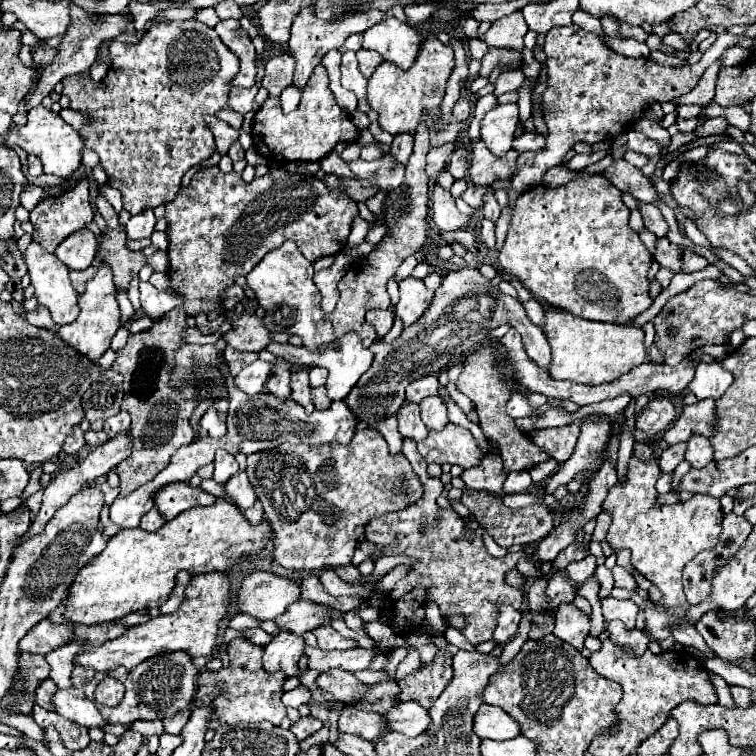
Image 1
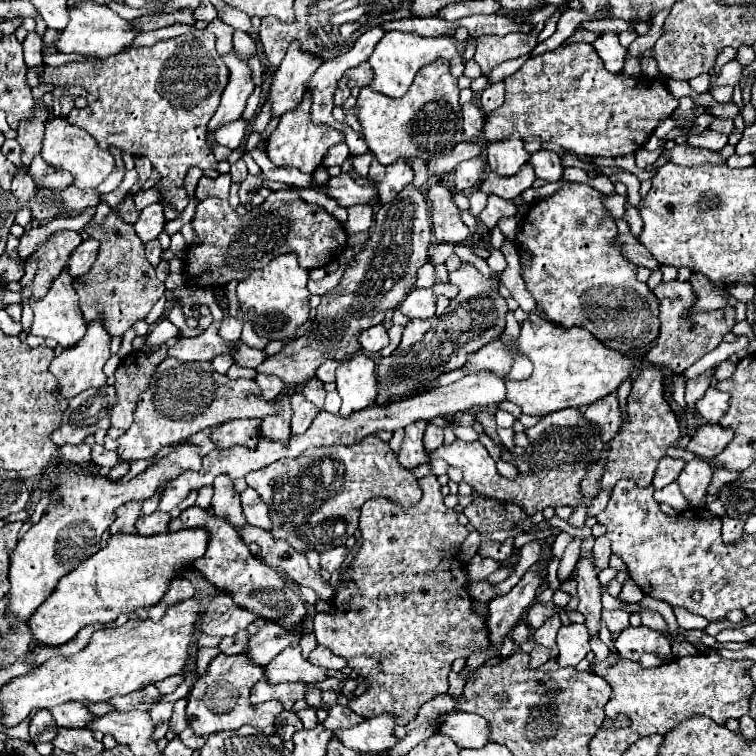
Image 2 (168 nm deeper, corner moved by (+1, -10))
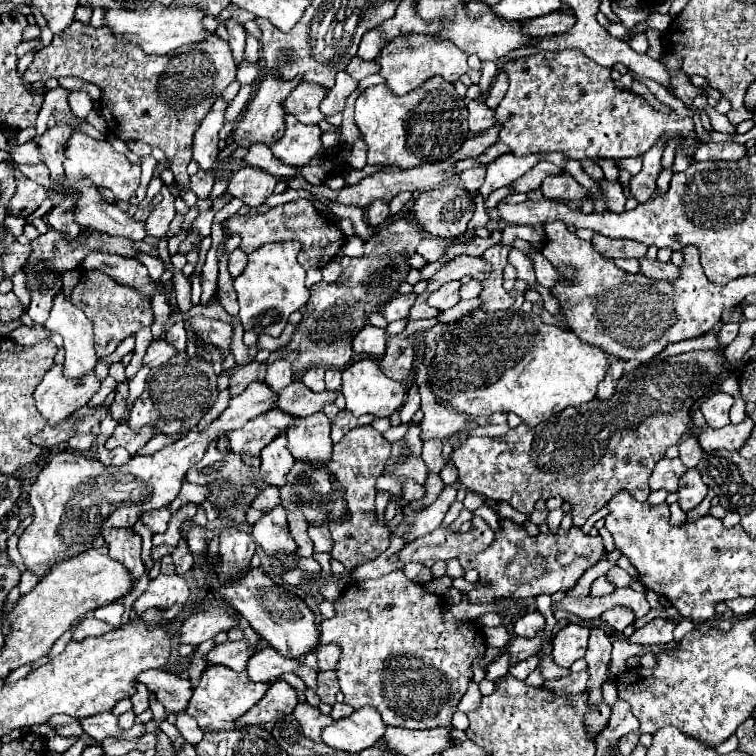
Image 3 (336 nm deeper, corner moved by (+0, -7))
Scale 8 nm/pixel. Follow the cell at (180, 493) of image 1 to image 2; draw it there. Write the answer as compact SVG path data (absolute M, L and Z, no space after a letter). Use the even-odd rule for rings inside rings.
M192 506L188 510L184 510L180 516L172 518L168 530L176 532L176 530L184 530L184 528L204 528L208 532L208 548L206 554L200 556L198 560L194 560L194 568L198 572L202 572L202 576L216 586L218 590L230 594L234 598L234 602L256 614L258 618L264 620L272 620L278 622L280 626L284 626L286 630L294 630L300 628L308 610L306 610L306 602L286 584L286 580L268 564L260 562L250 550L248 546L242 542L242 538L238 536L238 532L226 522L226 520L218 520L214 516L210 516L210 512Z

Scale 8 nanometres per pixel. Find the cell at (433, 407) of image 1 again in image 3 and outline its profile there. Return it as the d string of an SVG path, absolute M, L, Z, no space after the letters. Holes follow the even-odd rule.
M429 439L423 443L421 457L423 457L425 465L429 467L429 471L433 471L433 473L439 473L445 465L445 459L441 457L441 449L443 449L441 439Z

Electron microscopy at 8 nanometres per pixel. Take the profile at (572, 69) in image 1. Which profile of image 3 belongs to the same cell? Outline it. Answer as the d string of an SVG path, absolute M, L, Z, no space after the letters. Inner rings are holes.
M543 51L531 57L521 57L507 67L503 67L509 79L509 89L495 109L495 123L501 125L499 129L499 141L507 143L507 147L515 155L527 155L527 153L547 153L547 151L561 151L571 159L581 157L599 157L599 159L623 159L623 157L641 157L645 151L651 149L651 145L661 137L673 137L681 135L683 139L679 145L687 151L689 157L693 157L695 147L699 145L695 137L695 126L692 117L681 117L675 112L664 113L655 109L649 101L645 101L641 95L635 95L633 91L623 91L615 87L615 81L611 79L611 69L599 67L597 63L591 63L587 55L581 51Z

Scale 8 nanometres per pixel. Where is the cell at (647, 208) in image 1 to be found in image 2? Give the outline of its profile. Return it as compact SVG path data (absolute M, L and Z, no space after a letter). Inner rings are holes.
M606 194L604 200L602 200L602 204L608 210L608 214L610 214L612 220L620 220L622 218L624 202L626 202L626 198L624 196L618 196L618 194Z

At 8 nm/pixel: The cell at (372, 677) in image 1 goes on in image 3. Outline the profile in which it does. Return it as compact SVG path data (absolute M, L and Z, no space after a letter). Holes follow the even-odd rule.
M293 672L284 673L281 677L277 677L269 681L268 684L271 685L279 679L287 681L287 683L289 683L297 691L304 692L306 690L305 683Z

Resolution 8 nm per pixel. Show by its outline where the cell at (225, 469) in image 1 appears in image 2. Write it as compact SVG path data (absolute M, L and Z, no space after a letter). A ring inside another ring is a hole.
M226 474L222 478L214 480L212 510L214 510L214 516L226 520L234 530L240 530L246 524L244 514L242 514L242 506L240 506L240 496L234 490L232 480L226 478Z

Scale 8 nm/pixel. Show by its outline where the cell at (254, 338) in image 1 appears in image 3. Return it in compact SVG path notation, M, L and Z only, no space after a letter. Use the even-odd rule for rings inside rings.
M151 341L151 345L147 347L147 353L143 357L143 365L149 367L159 367L163 363L167 363L171 357L175 357L179 351L167 343L167 341Z

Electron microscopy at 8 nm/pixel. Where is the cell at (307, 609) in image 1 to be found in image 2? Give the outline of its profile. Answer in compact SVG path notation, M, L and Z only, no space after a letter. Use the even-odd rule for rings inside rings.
M264 622L256 634L248 638L246 658L258 666L266 666L274 654L284 650L286 646L296 646L302 636L302 630L284 630L276 622Z

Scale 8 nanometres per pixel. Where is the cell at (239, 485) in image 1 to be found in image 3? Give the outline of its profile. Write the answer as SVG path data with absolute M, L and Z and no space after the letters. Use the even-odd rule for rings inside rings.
M277 505L273 509L265 509L263 517L251 527L251 535L255 543L267 553L295 553L297 545L289 535L289 523L287 523L287 511Z

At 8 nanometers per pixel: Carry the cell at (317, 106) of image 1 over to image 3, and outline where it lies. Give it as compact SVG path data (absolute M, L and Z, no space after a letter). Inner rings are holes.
M287 115L283 137L269 147L271 153L285 165L303 167L305 163L311 163L315 155L319 155L319 149L323 147L321 135L323 133L317 125L303 125L293 115Z

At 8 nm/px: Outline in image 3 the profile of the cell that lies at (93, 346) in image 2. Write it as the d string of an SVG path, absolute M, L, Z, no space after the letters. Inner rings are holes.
M53 365L39 387L35 389L35 405L39 413L51 423L59 423L73 411L83 407L101 387L95 371L83 375L83 379L67 379L61 365Z

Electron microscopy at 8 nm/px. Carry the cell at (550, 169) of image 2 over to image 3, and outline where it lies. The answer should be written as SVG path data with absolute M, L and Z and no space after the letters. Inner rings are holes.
M561 171L559 175L549 175L543 181L541 191L547 199L559 199L559 197L581 199L581 197L587 197L587 191L567 171Z

